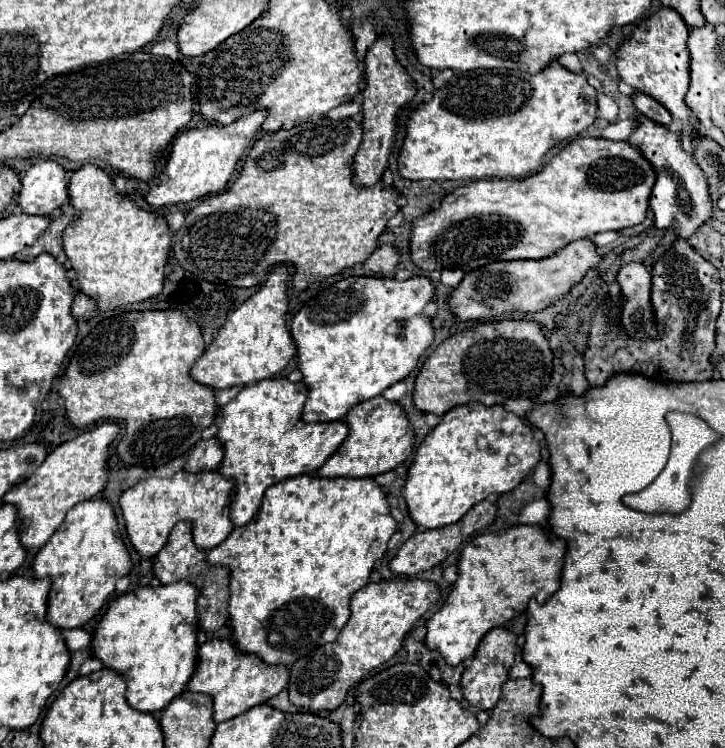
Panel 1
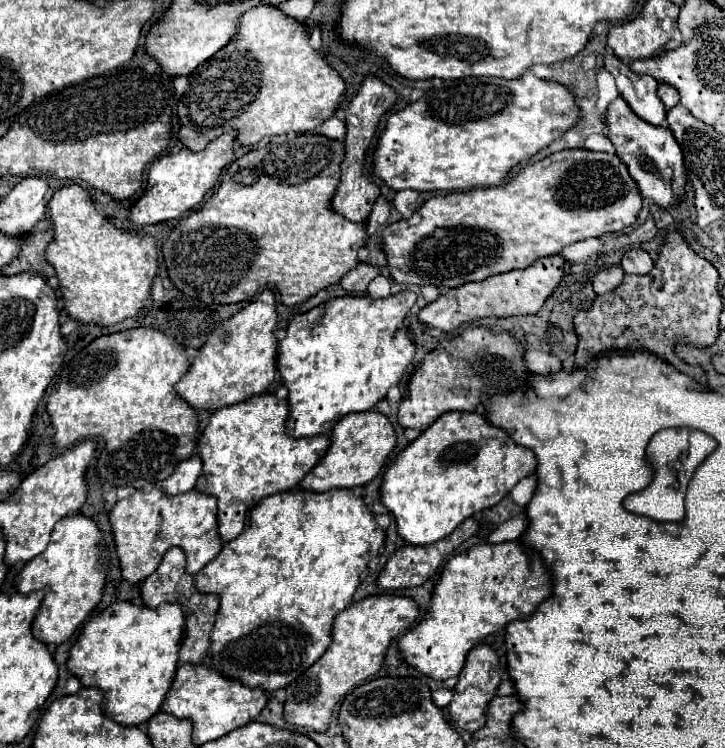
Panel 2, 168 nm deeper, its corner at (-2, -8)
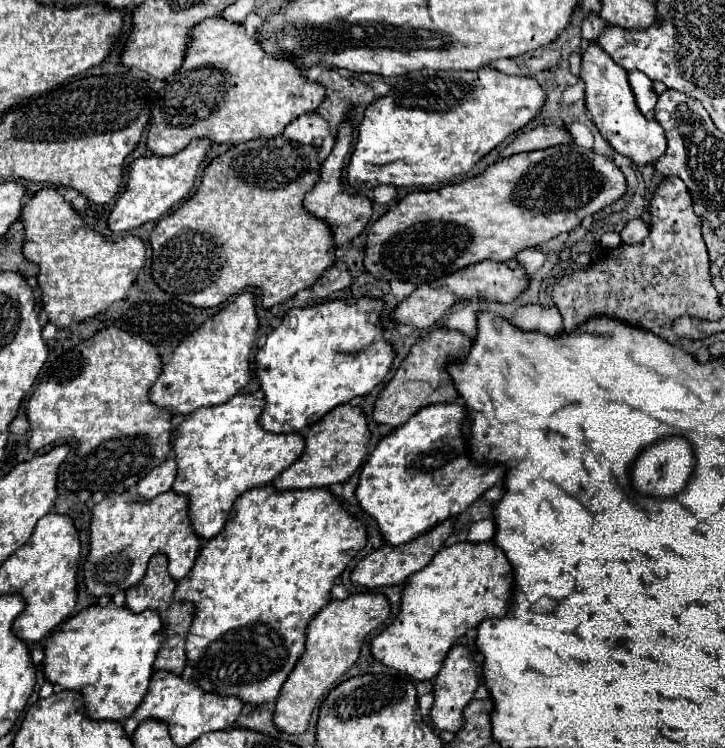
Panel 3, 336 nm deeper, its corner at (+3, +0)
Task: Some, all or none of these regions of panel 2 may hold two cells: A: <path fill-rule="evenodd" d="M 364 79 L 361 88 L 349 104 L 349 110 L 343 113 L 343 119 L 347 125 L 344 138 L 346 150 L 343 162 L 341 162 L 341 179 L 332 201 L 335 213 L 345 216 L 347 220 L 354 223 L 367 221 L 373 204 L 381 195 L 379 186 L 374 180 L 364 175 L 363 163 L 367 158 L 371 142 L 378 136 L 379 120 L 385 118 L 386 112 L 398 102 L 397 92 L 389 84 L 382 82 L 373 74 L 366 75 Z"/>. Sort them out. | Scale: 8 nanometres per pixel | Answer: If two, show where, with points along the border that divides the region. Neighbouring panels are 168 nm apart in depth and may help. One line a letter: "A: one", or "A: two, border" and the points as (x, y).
A: one

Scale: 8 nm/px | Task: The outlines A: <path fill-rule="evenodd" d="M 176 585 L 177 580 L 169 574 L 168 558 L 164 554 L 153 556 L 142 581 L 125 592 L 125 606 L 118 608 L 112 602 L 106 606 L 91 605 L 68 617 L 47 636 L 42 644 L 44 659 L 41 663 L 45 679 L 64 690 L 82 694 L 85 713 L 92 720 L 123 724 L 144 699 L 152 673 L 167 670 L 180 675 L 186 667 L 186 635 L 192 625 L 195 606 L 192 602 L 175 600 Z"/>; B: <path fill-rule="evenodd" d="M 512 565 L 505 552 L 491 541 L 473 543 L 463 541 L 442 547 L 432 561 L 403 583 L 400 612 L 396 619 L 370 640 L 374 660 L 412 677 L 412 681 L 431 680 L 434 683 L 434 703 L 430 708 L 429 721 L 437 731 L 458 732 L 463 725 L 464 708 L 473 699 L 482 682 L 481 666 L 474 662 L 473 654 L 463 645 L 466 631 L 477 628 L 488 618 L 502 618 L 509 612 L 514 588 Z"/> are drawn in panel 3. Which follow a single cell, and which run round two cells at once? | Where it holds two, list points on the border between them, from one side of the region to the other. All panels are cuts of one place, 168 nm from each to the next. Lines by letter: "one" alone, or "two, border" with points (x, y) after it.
A: two, border (125, 604), (135, 612), (153, 609), (159, 616), (162, 639), (153, 659), (155, 670)
B: two, border (461, 642), (459, 641), (447, 652), (433, 680)

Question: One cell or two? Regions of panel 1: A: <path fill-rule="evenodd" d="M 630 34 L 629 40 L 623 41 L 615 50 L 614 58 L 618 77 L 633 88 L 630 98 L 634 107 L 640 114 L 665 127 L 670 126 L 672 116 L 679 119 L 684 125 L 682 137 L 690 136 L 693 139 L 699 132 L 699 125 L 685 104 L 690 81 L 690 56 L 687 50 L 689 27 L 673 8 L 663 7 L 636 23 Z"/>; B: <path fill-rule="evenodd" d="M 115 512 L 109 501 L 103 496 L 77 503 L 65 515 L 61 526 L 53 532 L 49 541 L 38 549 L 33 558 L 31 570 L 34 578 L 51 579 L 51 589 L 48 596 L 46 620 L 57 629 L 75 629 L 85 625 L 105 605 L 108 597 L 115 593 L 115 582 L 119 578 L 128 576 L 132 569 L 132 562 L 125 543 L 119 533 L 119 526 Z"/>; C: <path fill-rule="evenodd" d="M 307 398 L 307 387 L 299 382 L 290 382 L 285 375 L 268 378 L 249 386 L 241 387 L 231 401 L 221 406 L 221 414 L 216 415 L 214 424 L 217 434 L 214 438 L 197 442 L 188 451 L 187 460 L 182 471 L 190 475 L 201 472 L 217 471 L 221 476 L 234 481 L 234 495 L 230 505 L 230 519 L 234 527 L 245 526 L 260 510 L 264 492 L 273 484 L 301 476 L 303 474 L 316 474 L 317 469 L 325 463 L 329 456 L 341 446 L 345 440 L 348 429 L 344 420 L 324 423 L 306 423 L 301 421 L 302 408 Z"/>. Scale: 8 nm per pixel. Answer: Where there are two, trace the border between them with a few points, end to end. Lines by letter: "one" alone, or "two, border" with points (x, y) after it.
A: two, border (633, 91), (639, 90), (650, 95), (672, 115)
B: one
C: two, border (214, 436), (223, 451), (216, 470)

